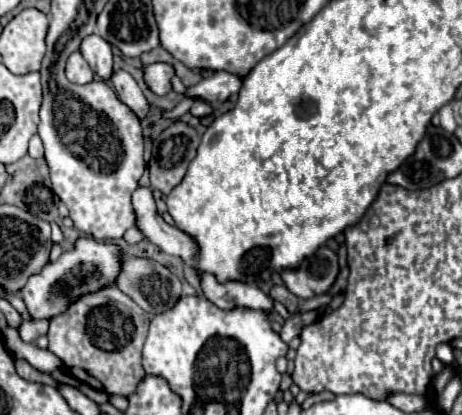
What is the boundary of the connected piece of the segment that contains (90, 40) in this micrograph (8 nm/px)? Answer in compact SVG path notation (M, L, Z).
M96 34L84 38L84 42L80 44L80 52L94 74L98 74L106 82L112 78L112 46L104 38Z

